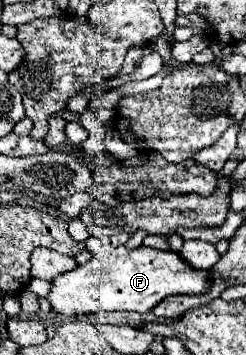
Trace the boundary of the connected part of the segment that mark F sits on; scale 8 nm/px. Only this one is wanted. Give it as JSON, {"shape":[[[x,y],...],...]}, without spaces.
{"shape":[[[107,237],[87,239],[91,259],[51,281],[47,301],[59,315],[75,317],[101,311],[151,311],[161,299],[169,295],[199,295],[207,291],[211,279],[209,271],[195,271],[175,251],[159,251],[151,247],[127,249],[113,247]]]}

